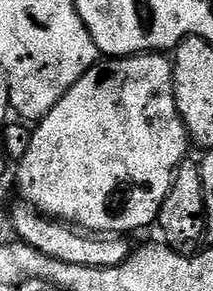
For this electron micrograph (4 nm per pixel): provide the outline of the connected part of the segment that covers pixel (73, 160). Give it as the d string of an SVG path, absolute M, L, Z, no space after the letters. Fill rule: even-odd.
M144 54L141 56L124 56L122 58L107 58L89 69L75 85L49 110L45 119L34 125L29 150L25 158L17 162L19 168L19 192L22 203L30 206L35 211L52 220L62 220L63 223L72 225L84 232L92 234L128 234L127 232L139 232L156 223L159 219L159 211L165 202L165 198L171 189L171 183L179 165L188 159L189 137L187 127L183 125L181 114L177 110L175 101L175 74L173 64L166 55Z

